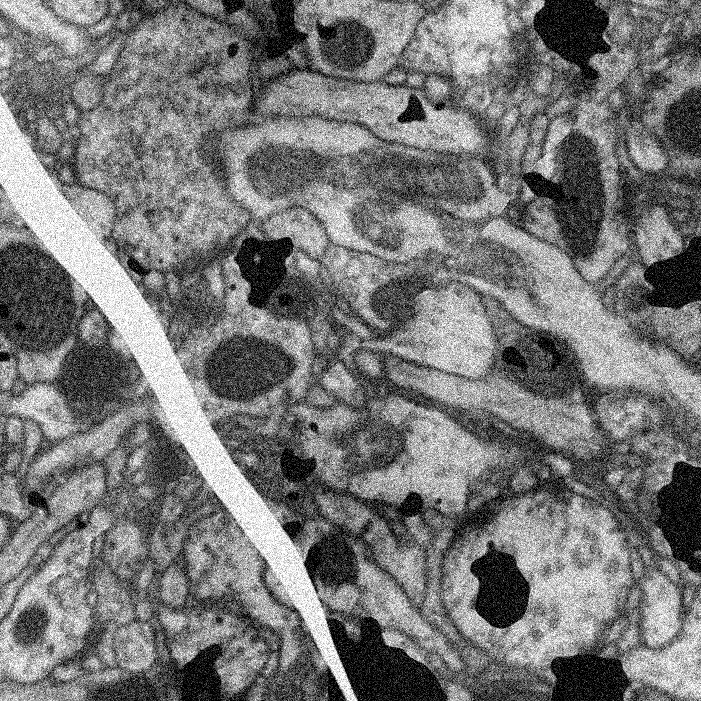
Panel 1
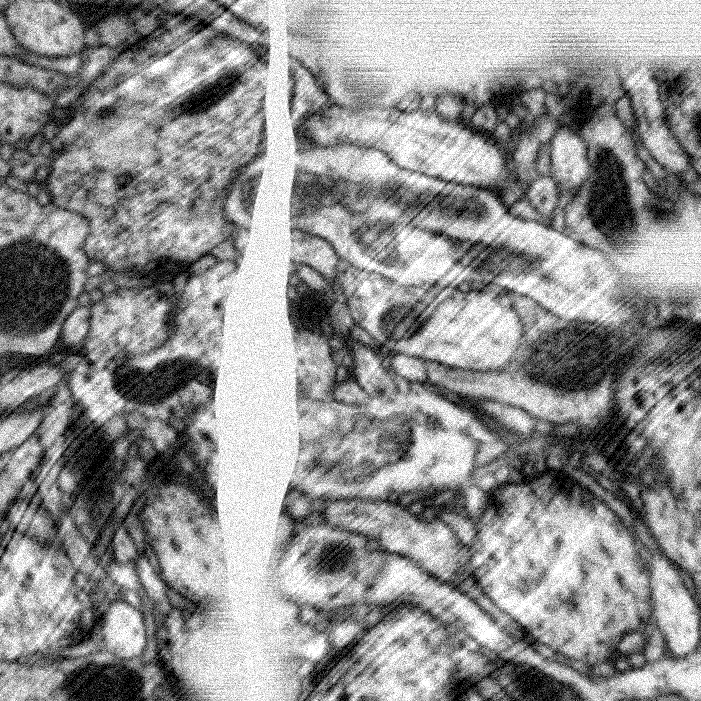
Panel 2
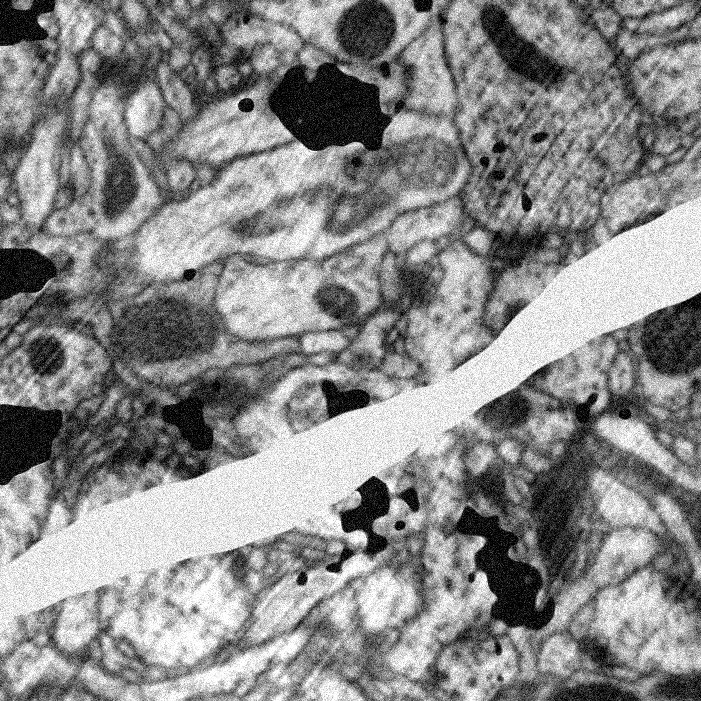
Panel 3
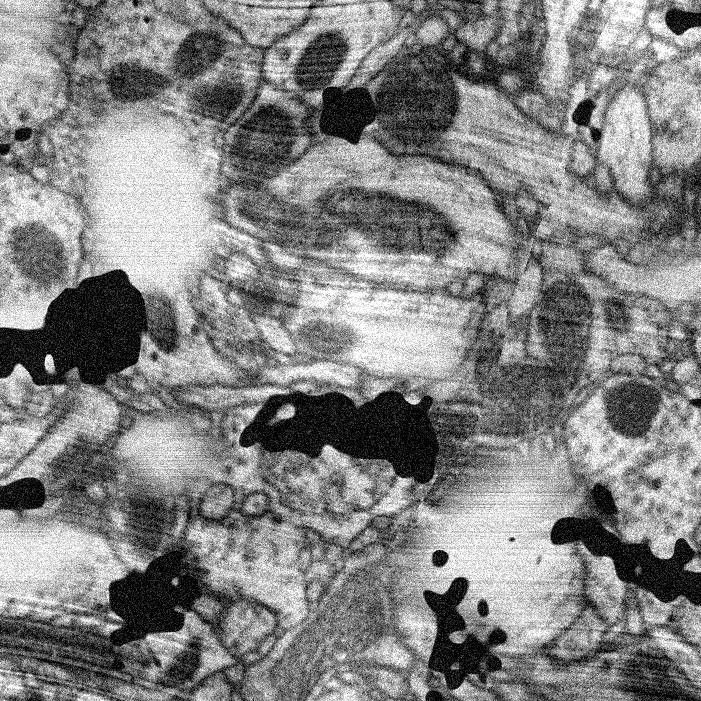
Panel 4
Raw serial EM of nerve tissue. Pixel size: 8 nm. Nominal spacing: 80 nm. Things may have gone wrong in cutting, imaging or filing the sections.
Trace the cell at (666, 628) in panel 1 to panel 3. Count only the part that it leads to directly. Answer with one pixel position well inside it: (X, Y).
(78, 623)

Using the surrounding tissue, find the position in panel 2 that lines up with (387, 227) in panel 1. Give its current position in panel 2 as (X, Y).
(395, 249)

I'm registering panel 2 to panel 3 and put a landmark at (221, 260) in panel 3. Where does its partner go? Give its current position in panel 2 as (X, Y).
(504, 288)

